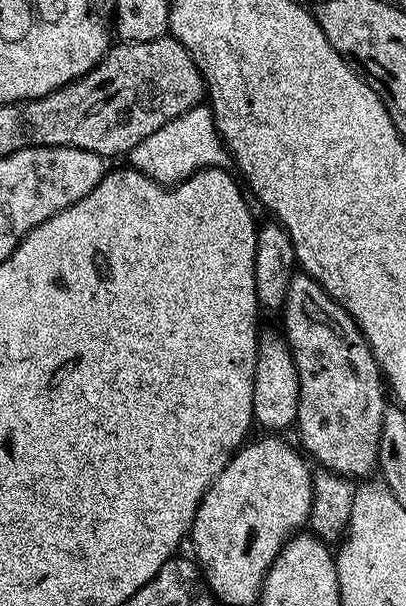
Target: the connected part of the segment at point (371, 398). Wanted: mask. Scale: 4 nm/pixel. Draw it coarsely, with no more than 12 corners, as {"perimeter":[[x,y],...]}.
{"perimeter":[[310,275],[283,314],[295,431],[318,468],[378,470],[387,393],[355,321]]}

